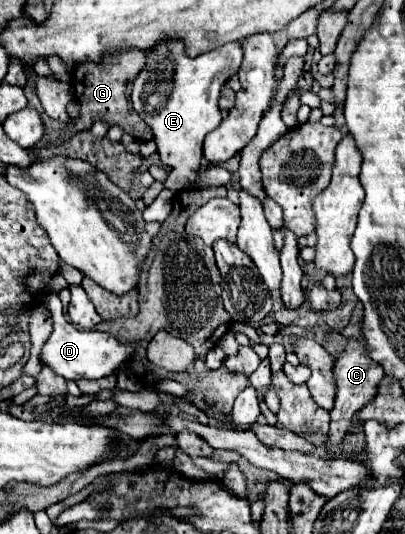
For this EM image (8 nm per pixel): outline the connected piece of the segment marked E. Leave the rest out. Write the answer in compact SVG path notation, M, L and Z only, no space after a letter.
M180 38L158 42L158 46L146 50L146 66L130 82L130 100L134 110L152 128L154 142L162 164L170 168L164 186L172 192L194 188L196 170L202 160L202 142L220 120L218 98L220 90L230 76L240 70L244 58L244 46L240 40L204 52L196 58L186 54L186 44Z

